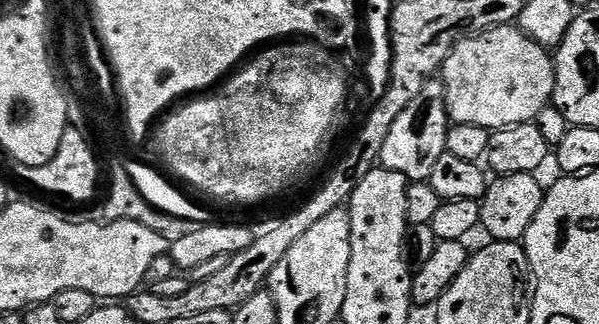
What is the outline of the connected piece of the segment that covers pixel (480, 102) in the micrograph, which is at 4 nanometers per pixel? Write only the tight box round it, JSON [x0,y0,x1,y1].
[441,25,555,131]

